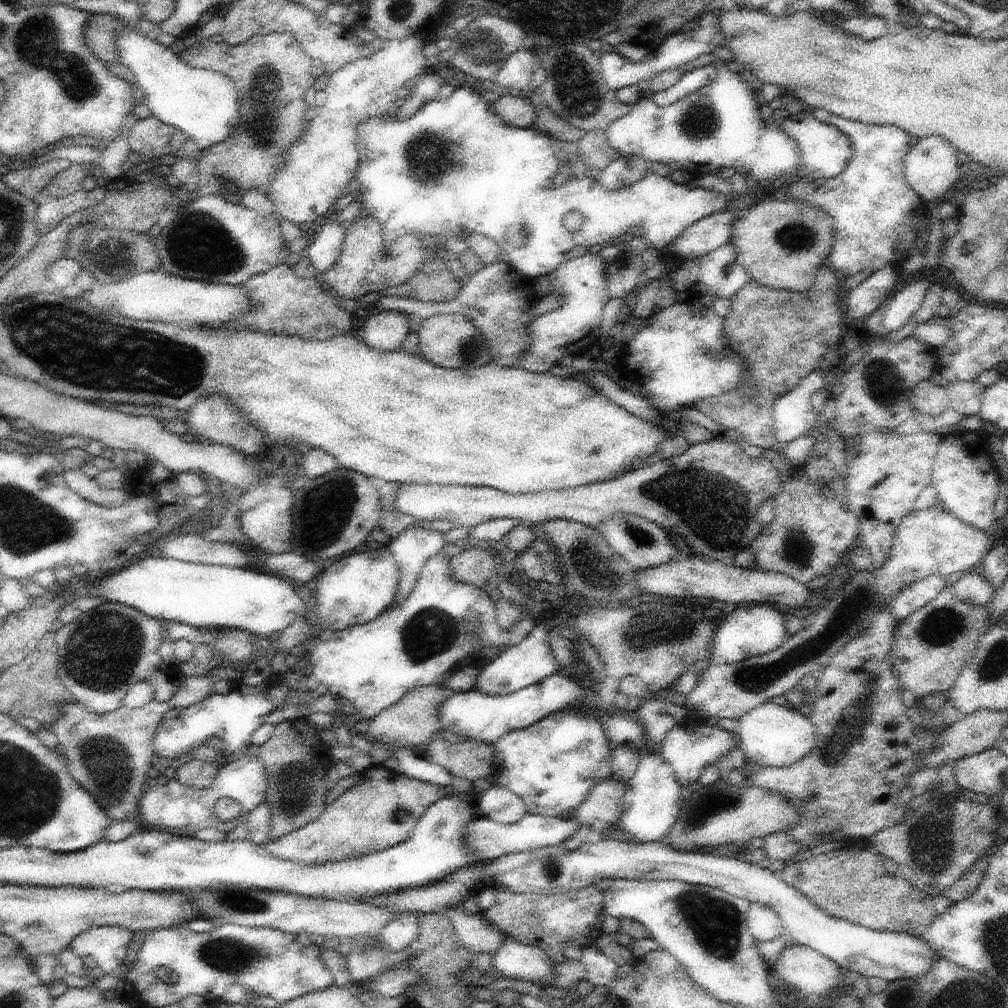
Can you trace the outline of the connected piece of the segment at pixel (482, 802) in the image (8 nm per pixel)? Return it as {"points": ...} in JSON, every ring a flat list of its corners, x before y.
{"points":[[496,784,484,794,476,795,475,803,484,817,500,823,516,824,528,814,524,801,518,795]]}

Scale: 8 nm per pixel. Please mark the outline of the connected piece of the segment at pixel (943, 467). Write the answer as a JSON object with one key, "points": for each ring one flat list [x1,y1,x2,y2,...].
{"points":[[956,431,942,436,934,461,931,485,936,488,939,500,958,520,989,533,998,515,995,504,999,495,1001,478,990,456,992,445,987,436,978,431]]}

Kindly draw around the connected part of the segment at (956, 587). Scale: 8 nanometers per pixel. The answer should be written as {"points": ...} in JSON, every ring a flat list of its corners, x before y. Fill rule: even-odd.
{"points":[[980,571,963,574,951,587,960,602,968,602,974,606,990,604,996,592,996,588]]}

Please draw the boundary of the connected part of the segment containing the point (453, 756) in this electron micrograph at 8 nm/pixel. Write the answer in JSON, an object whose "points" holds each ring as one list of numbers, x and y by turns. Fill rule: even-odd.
{"points":[[436,736,425,749,432,760,451,775,465,778,471,783,491,775,492,764,496,760,494,745,477,740,448,742,442,736]]}

